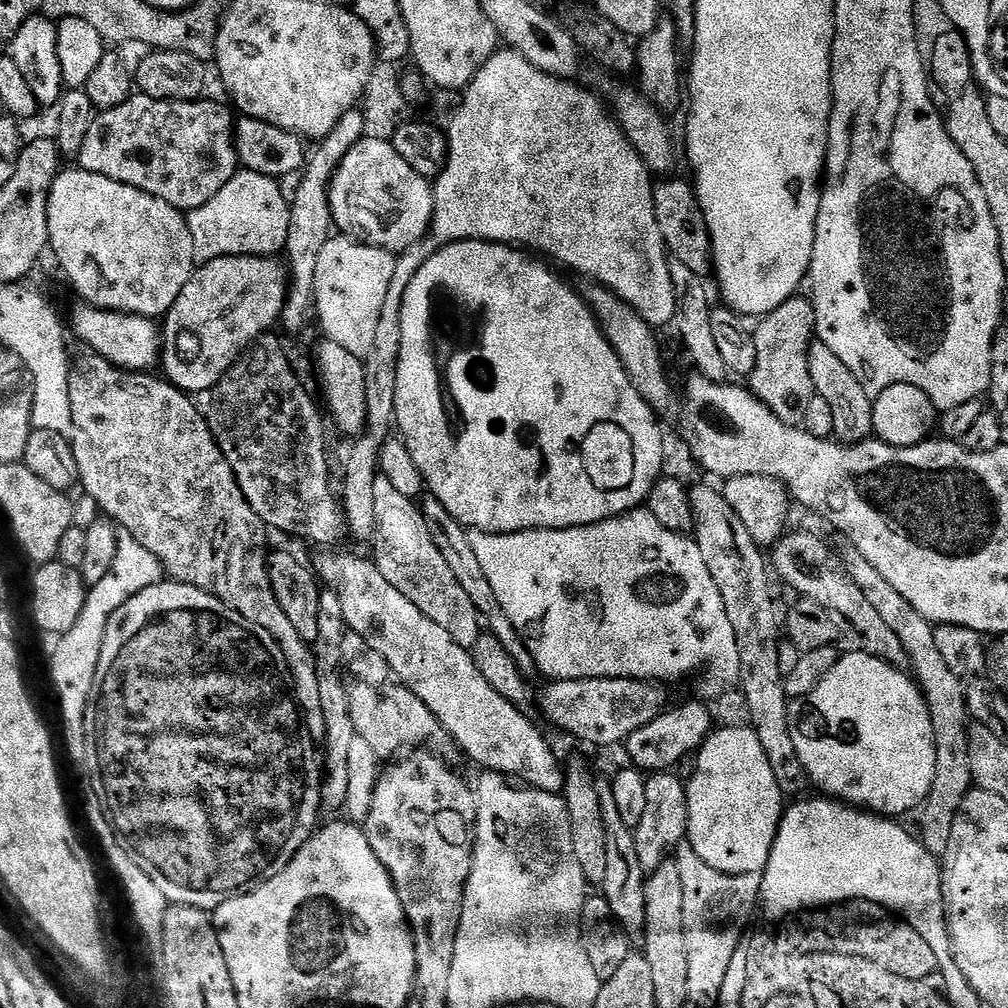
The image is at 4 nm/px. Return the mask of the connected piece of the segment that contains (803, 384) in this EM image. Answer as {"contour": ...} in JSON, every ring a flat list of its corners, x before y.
{"contour":[[797,294,791,296,782,306,759,321,754,328,754,339,758,358,750,377,750,391,758,397,782,422,803,425,806,408,812,396,816,395,814,378,810,378,808,351,814,343,816,331,816,311,812,309,811,299]]}

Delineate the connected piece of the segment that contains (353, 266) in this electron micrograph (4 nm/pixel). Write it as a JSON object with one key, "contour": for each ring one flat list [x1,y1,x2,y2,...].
{"contour":[[343,234,333,235,326,246,322,246,322,254,318,254,318,270,314,270,314,316,320,319,323,335,350,350,350,354,361,358,368,356,374,346,378,318,382,318,386,290,390,290,390,278,394,278,395,269,396,256,385,248,361,244]]}

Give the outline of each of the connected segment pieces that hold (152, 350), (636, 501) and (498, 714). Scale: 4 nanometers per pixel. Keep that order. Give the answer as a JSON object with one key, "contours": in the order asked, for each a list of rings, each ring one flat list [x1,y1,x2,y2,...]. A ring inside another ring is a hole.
{"contours":[[[83,302,77,303,72,312,72,328,76,336,103,360,125,372,143,372,157,367,162,356,162,332,155,319,146,316,129,316,126,312,106,312]],[[458,240,455,241,454,249,455,248,456,260,440,260,441,257,439,255,431,256,422,266,422,270,418,270,418,274,414,274,414,278,410,278,410,286,406,286,406,294,402,298,402,314,400,315,400,325,402,326,402,350,400,352,403,354,404,360,398,360,395,427,398,429,404,444,410,450,410,455,414,458,414,466,418,466,418,470,424,475,427,491,435,496,438,502,442,502,442,506,446,506,446,510,450,510,450,514,454,514,456,521,463,524,465,528,498,536,506,534,507,532,531,532,538,528,577,528,578,526,586,526,587,524,600,524,603,520,609,520,612,516,623,516,626,512,639,509,641,505,647,501,648,496,651,494,652,487,665,471,664,436,660,433,659,422,656,421,656,419,658,419,657,413,651,404,644,401,642,394,638,394,638,390,632,384,632,379,628,377,628,372,622,366,618,354,610,347,608,339,600,333,600,328,596,324,596,319,592,316,592,309,588,307,585,297,581,295,581,293,579,296,570,285,563,284,550,269,543,268,536,260,531,260,531,258,528,257,531,255,519,247,498,244,487,240],[455,284,454,300,464,300,464,304,472,304,472,308,488,308,488,328,484,328,484,345,482,346,482,350,467,352,464,356,456,356,456,361,452,364,450,378,448,379,450,382,450,390,445,394,443,390,440,389,440,384,436,376,436,368,432,368,432,360,428,357,428,343,434,339,434,332,432,332,432,295,434,295,439,288,452,288]],[[328,550,325,556,316,560,315,571,319,579,329,589,336,591,342,602,344,622,351,631,362,634,382,658,390,666,393,677,403,687,410,689,438,718,438,722,445,730,445,733,457,744,464,748,464,752,476,764,481,764,481,769,489,772,499,772,508,778,515,778,520,782,527,782,531,787,537,788,540,792,563,793,564,790,564,769,562,760,556,757,554,749,548,745,548,740,536,729,535,719,532,716,524,716,474,666,474,658,469,649,458,646,438,622,430,622,406,594,394,590,386,578,382,578,382,570,371,559,363,560,360,556,339,556,336,550]]]}

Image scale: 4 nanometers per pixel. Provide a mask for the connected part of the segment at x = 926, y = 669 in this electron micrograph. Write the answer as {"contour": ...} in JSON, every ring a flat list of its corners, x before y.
{"contour":[[845,543,844,549,839,549,838,555,843,563,844,571,866,594,870,601,870,606,878,610,878,614,898,634,898,642,906,646,908,663,911,675,918,685,920,692,924,695,925,702,928,703,928,713,930,722,934,730,934,746,936,747,936,765,934,766,934,786,930,786,930,794,925,798,922,807,919,809,920,832,918,839,921,844,930,850,930,854,937,858,942,858,946,854,947,846,950,844,950,834,954,830,954,818,962,806,962,802,968,797,968,793,973,791,974,781,970,774,970,758,968,757,968,725,970,717,966,698,964,697,965,681,950,666,946,666,946,661,942,659,938,645,934,642,934,626,858,550,853,544]]}

